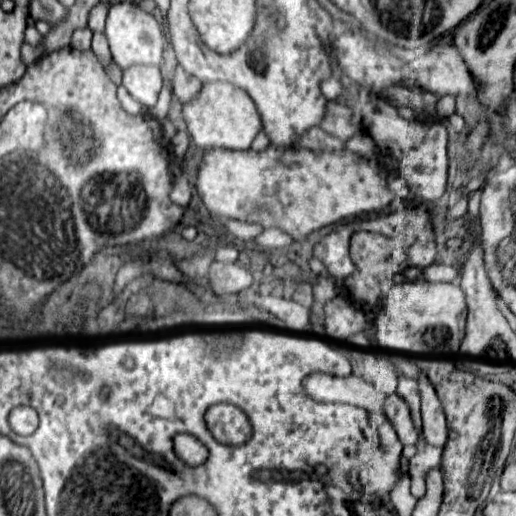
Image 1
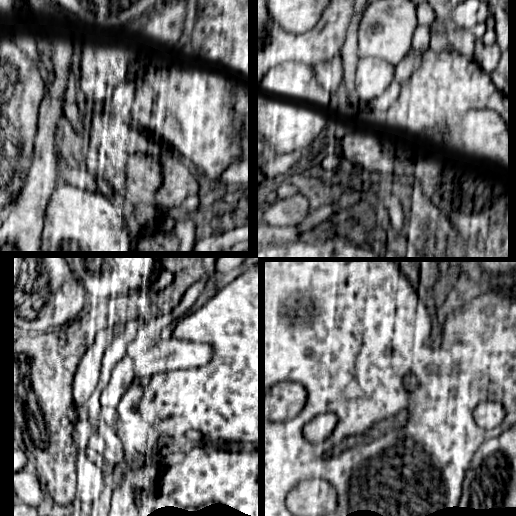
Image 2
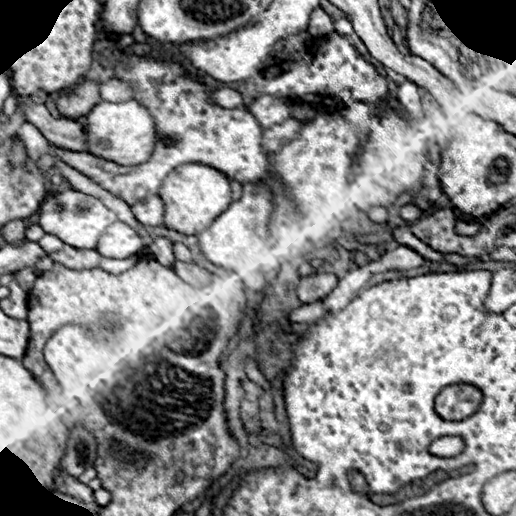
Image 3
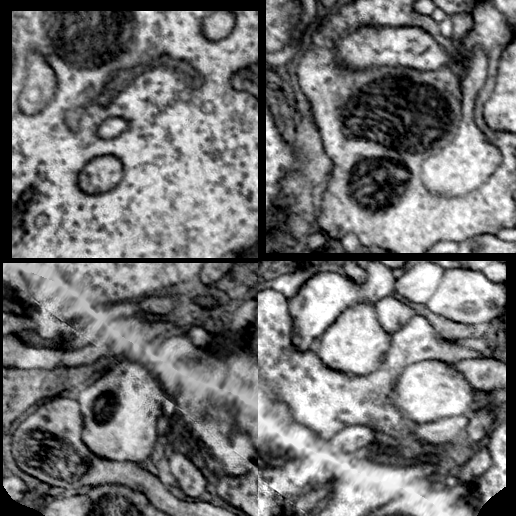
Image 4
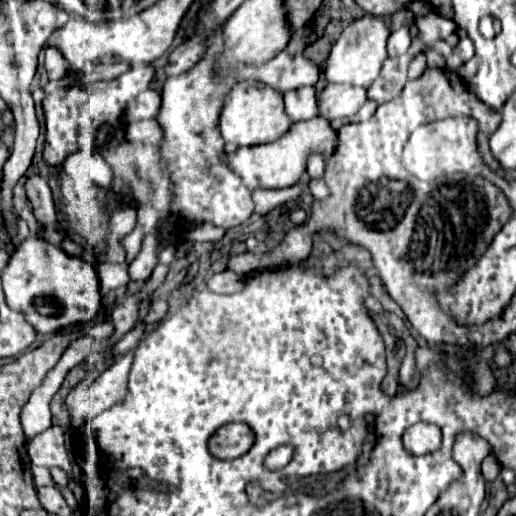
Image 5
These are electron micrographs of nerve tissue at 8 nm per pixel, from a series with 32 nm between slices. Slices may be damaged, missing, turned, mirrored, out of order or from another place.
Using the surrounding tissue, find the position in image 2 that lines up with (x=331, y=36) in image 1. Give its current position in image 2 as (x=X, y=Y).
(x=188, y=7)

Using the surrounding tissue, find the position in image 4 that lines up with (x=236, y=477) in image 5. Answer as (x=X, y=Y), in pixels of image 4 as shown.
(x=75, y=149)

